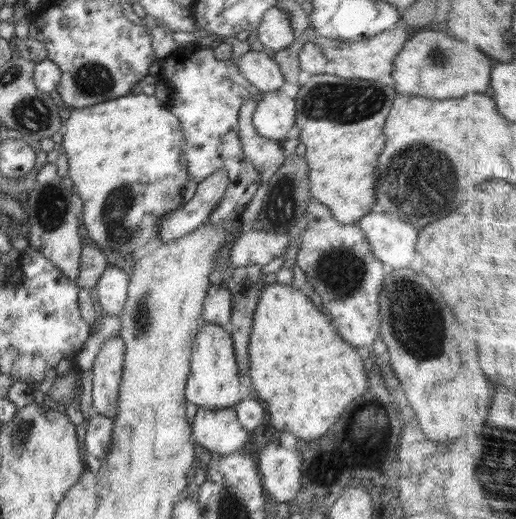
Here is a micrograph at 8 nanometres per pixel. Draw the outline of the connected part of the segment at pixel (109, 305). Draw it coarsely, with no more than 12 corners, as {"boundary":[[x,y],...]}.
{"boundary":[[108,265],[96,283],[105,314],[118,316],[130,282],[122,265]]}

